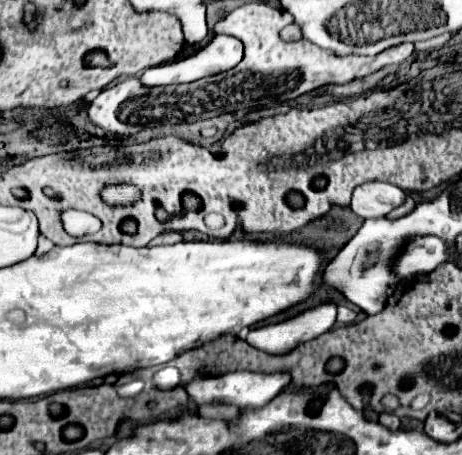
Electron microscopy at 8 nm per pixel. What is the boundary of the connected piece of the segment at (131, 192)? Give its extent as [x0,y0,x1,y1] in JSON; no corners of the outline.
[101,184,139,204]

